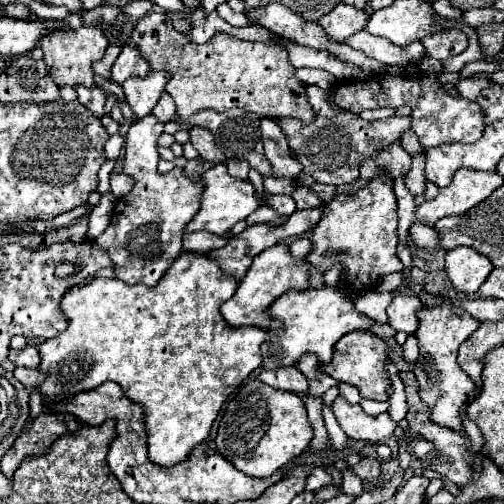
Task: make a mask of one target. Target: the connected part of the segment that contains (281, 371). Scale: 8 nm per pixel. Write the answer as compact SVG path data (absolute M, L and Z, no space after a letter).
M293 366L291 368L277 368L277 370L261 370L259 380L273 386L273 388L281 388L281 390L295 392L295 394L301 394L307 390L307 380Z

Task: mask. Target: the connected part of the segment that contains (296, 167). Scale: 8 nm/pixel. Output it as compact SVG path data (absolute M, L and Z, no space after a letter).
M263 118L261 134L263 134L265 156L271 162L275 176L295 180L301 174L301 164L297 162L297 158L293 158L287 142L285 142L285 136L281 134L279 124L273 118Z

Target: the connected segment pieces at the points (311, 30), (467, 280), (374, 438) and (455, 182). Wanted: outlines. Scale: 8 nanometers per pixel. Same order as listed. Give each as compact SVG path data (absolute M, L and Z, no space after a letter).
M267 4L267 6L261 6L261 8L249 10L247 16L249 16L249 20L251 20L253 24L263 26L263 28L267 28L267 30L273 32L273 34L279 34L279 36L283 36L283 38L287 38L287 40L293 40L293 42L297 42L297 44L303 44L303 46L309 46L309 48L315 48L315 50L327 50L329 54L333 54L333 56L337 56L337 58L341 58L341 60L345 60L345 62L351 62L351 64L355 64L355 66L361 66L361 68L363 68L365 72L369 72L369 74L371 74L371 72L385 72L385 70L387 70L385 64L381 64L381 62L377 62L377 60L373 60L373 58L365 58L365 54L361 54L359 50L349 50L349 46L345 46L345 44L341 44L341 42L335 42L335 40L329 40L327 34L325 34L325 30L321 30L321 26L319 26L317 22L309 22L309 20L301 18L297 12L289 10L289 8L283 6L283 4Z
M469 246L449 250L445 262L453 286L465 294L475 294L493 270L491 260L477 250L471 250Z
M341 394L333 402L333 414L343 428L343 432L351 440L365 440L365 442L385 442L391 438L397 422L389 418L389 414L369 416L363 412L359 404L349 404Z
M461 168L453 176L449 188L441 188L433 200L425 200L417 208L417 220L427 226L435 226L435 222L443 216L465 214L469 208L491 196L491 192L497 190L501 184L503 178L495 170L481 172Z

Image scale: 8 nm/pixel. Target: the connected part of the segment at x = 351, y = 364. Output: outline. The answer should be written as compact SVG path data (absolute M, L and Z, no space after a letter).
M353 332L347 334L345 338L341 338L341 342L337 342L335 352L333 352L333 360L329 364L323 364L321 368L331 374L337 382L349 382L353 386L357 386L361 390L363 398L371 398L371 400L385 400L387 398L387 386L391 384L389 374L385 370L389 362L387 356L387 346L381 338L377 338L373 332Z

